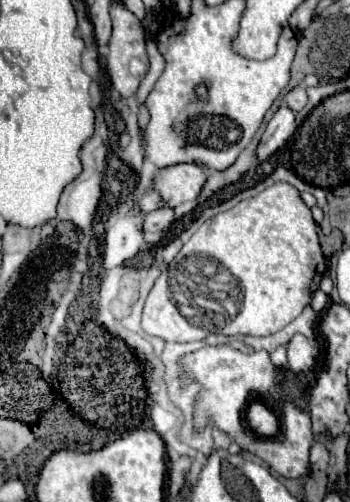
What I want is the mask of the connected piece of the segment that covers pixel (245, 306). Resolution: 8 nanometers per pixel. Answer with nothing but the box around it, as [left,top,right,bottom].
[142,181,327,343]

